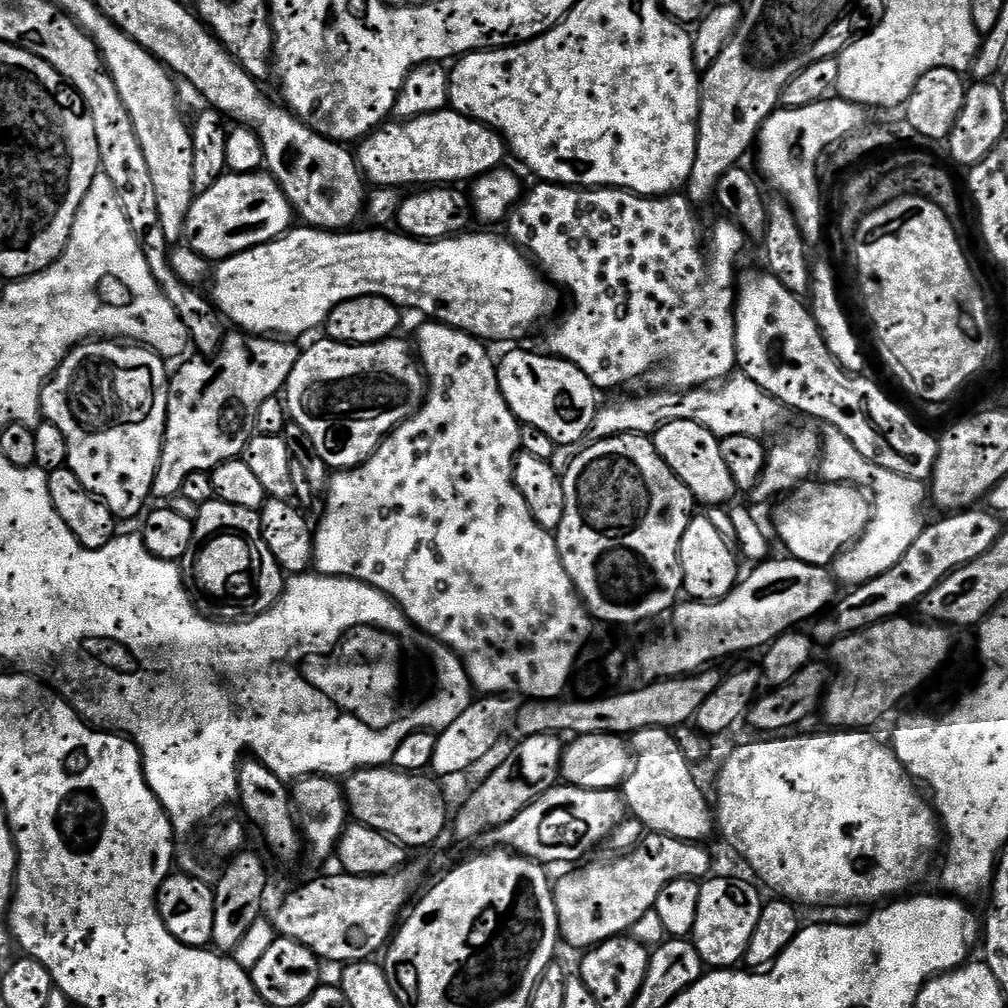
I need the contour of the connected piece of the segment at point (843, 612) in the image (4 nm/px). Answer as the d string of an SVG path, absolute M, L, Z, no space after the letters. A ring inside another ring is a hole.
M965 510L962 512L953 512L951 514L941 515L941 520L936 520L932 525L921 527L918 538L914 542L914 546L910 546L910 550L906 550L906 554L902 554L902 558L894 566L890 566L890 570L886 570L886 574L878 574L878 578L874 578L865 584L857 584L851 589L849 596L841 595L835 601L836 620L829 614L819 617L811 625L810 635L817 645L824 644L830 646L842 636L849 636L851 632L862 632L865 628L874 626L883 620L890 620L893 616L901 615L911 606L919 605L925 596L930 594L930 590L934 590L934 586L938 586L938 582L942 582L954 570L958 570L964 564L974 562L978 558L982 558L982 554L986 554L986 550L990 550L990 546L994 546L994 542L998 542L1002 525L999 524L997 513L991 510L983 510L984 512L976 512L980 510Z

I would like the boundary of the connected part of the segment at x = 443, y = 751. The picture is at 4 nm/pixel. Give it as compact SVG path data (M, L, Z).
M484 694L473 699L468 708L462 710L462 714L458 714L458 718L454 718L454 722L450 722L450 726L437 735L431 771L437 772L437 777L456 776L482 763L516 723L518 704L512 700L515 699L508 694Z

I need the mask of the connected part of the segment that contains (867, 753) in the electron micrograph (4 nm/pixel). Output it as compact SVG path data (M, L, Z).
M827 730L827 731L828 731L828 732L820 732L820 733L818 733L818 734L817 734L817 736L792 736L792 735L796 735L796 734L788 734L788 735L785 735L785 736L788 736L788 737L786 737L786 738L785 738L785 740L760 740L760 741L758 741L758 742L757 742L757 744L744 744L744 745L742 745L742 746L741 746L741 748L736 748L736 749L734 749L734 750L733 750L733 752L732 752L732 753L730 753L730 754L729 754L729 756L728 756L728 754L727 754L727 756L726 756L726 759L725 759L725 760L724 760L724 761L723 761L723 764L722 764L722 766L721 766L721 770L720 770L720 774L719 774L719 776L718 776L718 778L717 778L717 796L716 796L716 798L715 798L715 799L714 799L714 820L715 820L715 823L716 823L716 824L717 824L717 825L718 825L718 832L721 832L721 834L722 834L722 835L724 835L724 836L725 836L725 838L726 838L726 839L728 839L728 840L725 840L725 841L726 841L726 844L727 844L727 847L730 847L730 848L733 848L733 850L735 850L735 851L736 851L736 852L737 852L737 853L738 853L738 854L742 854L742 858L743 858L743 859L744 859L744 864L745 864L745 865L747 865L747 867L749 867L749 866L750 866L750 867L752 867L752 872L753 872L753 874L752 874L752 873L751 873L751 875L752 875L752 876L753 876L753 877L755 877L755 879L756 879L756 880L757 880L757 881L759 881L759 883L760 883L760 884L761 884L761 885L763 885L763 887L764 887L764 888L765 888L765 889L767 889L767 888L766 888L766 887L768 887L768 888L769 888L769 890L770 890L770 891L772 891L772 894L775 894L775 895L776 895L776 896L777 896L777 897L780 897L780 898L783 898L783 899L785 899L785 900L787 900L787 901L789 901L789 902L791 902L791 903L793 903L793 904L795 904L795 905L797 905L797 906L811 906L811 907L814 907L814 908L823 908L823 907L826 907L826 908L832 908L832 907L834 907L834 905L835 905L835 904L843 904L843 905L845 905L845 906L861 906L861 905L860 905L860 904L872 904L872 905L871 905L871 906L876 906L876 905L879 905L879 904L880 904L880 903L881 903L881 902L888 902L888 901L891 901L891 900L892 900L892 899L893 899L893 898L896 898L896 897L899 897L899 896L900 896L900 895L901 895L901 894L904 894L904 893L907 893L907 892L908 892L908 891L909 891L909 890L912 890L912 889L908 889L908 890L907 890L907 888L912 888L912 887L914 887L914 886L915 886L915 884L920 884L920 883L922 883L922 882L923 882L923 880L924 880L924 879L926 879L926 878L927 878L927 876L928 876L928 855L930 855L930 854L931 854L931 852L932 852L932 851L934 851L934 850L935 850L935 848L936 848L936 847L938 847L938 846L939 846L939 844L940 844L940 847L941 847L941 844L942 844L942 828L941 828L941 825L940 825L940 824L939 824L939 823L938 823L938 817L937 817L937 815L936 815L936 813L935 813L935 811L934 811L934 808L933 808L933 805L932 805L932 804L931 804L931 803L929 803L929 801L928 801L928 800L927 800L927 799L925 799L925 800L926 800L926 801L924 801L924 800L923 800L923 798L922 798L922 797L920 797L920 792L919 792L919 790L920 790L920 791L921 791L921 789L920 789L920 788L919 788L919 787L917 787L917 785L916 785L916 784L915 784L915 783L914 783L914 781L913 781L913 779L912 779L912 777L911 777L911 776L909 776L909 775L908 775L908 771L906 771L906 769L905 769L905 768L904 768L904 767L903 767L903 766L902 766L902 762L901 762L901 761L900 761L900 760L899 760L899 759L898 759L898 758L897 758L897 756L896 756L896 754L895 754L895 752L893 752L893 751L892 751L892 749L891 749L891 747L889 747L889 745L888 745L888 744L887 744L887 743L885 743L885 741L884 741L884 744L883 744L883 742L882 742L882 741L880 741L880 740L875 740L875 738L874 738L874 737L872 737L872 736L871 736L871 735L872 735L872 734L873 734L873 733L872 733L872 732L871 732L871 731L868 731L868 730Z

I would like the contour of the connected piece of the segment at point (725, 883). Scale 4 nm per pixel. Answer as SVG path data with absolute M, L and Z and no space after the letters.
M736 874L719 875L705 879L700 885L698 918L694 918L690 939L709 969L735 969L744 959L750 938L754 938L764 904L760 900L761 889L751 879L739 880Z

